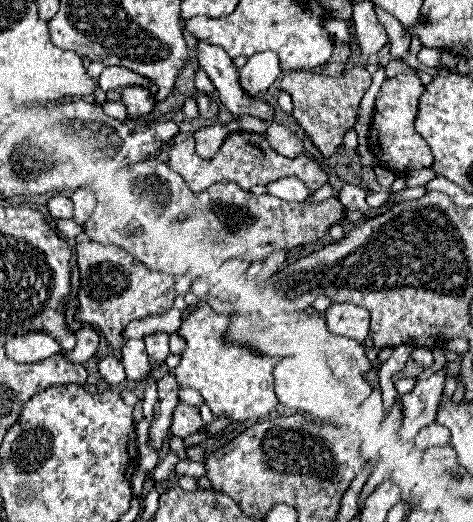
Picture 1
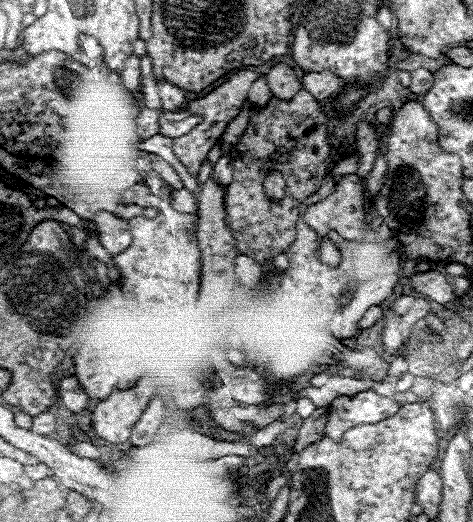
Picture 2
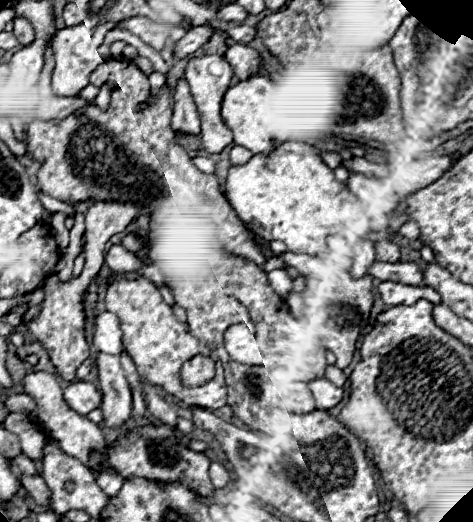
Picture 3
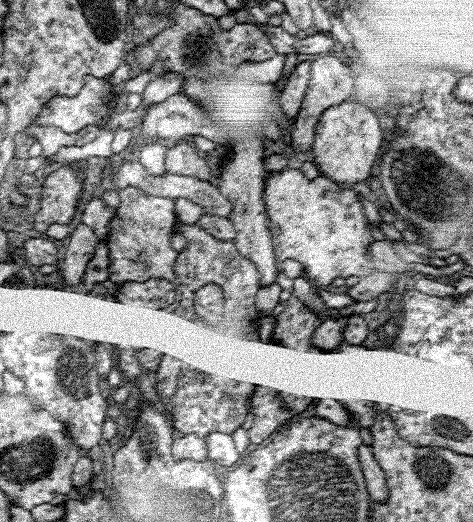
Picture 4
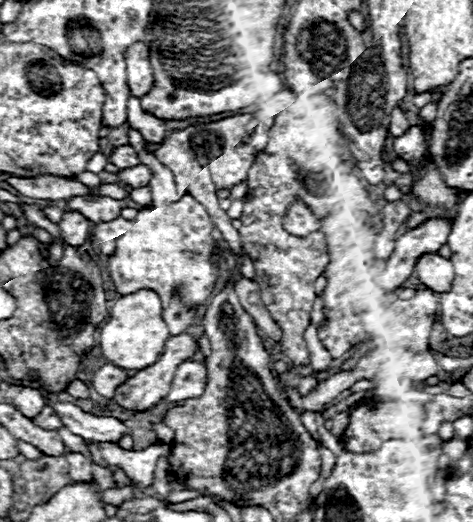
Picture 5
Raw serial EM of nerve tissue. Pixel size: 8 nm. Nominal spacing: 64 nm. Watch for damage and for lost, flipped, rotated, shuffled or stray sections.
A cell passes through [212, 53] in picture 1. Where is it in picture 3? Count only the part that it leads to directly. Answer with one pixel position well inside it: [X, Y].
[115, 406]

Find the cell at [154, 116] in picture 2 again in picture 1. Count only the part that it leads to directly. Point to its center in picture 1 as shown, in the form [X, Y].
[113, 371]

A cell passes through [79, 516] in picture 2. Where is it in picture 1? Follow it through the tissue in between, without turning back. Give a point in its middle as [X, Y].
[434, 434]

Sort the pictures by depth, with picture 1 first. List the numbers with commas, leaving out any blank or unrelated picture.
1, 5, 3, 4, 2

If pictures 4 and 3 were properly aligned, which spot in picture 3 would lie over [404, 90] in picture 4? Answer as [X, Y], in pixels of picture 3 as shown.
[276, 37]

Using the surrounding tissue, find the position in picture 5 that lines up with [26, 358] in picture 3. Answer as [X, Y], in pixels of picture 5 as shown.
[448, 345]

